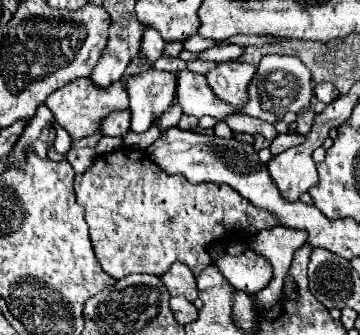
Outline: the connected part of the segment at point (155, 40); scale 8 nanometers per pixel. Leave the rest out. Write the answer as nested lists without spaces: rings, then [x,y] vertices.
[[[148,28],[148,30],[144,32],[142,46],[140,46],[140,52],[146,56],[146,60],[136,58],[136,62],[138,62],[138,64],[144,64],[144,62],[154,64],[154,62],[156,62],[156,60],[162,56],[164,46],[166,46],[166,42],[162,40],[162,36],[160,36],[158,32],[154,32],[154,30],[150,30],[150,28]]]

